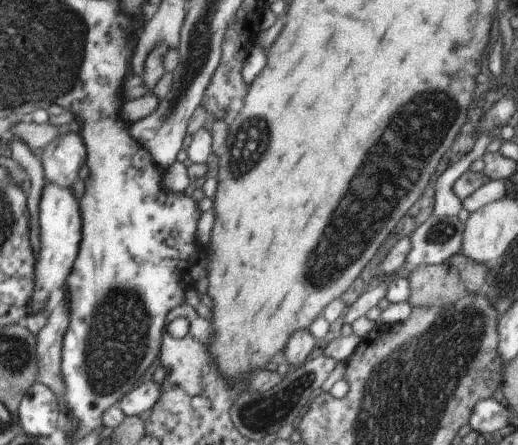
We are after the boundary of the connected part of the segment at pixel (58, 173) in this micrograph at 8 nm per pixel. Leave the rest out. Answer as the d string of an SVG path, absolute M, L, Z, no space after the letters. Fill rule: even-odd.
M63 132L43 150L43 174L46 182L71 186L77 180L79 168L85 164L87 150L77 132Z

